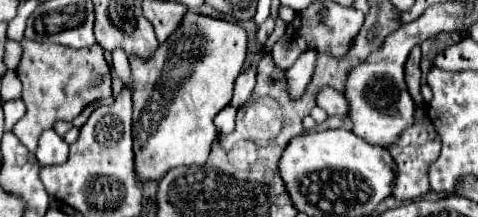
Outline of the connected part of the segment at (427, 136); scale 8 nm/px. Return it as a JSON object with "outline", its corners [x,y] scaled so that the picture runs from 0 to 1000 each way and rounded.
{"outline":[[[872,488],[868,535],[872,535],[872,562],[839,618],[835,664],[814,682],[814,700],[818,700],[818,719],[826,728],[826,756],[831,756],[831,829],[826,829],[826,866],[822,866],[822,903],[831,922],[868,922],[868,912],[877,912],[877,903],[885,903],[902,876],[893,783],[897,783],[902,747],[910,747],[910,728],[918,728],[918,691],[923,691],[918,618],[902,581],[902,562],[889,525],[889,498]]]}

